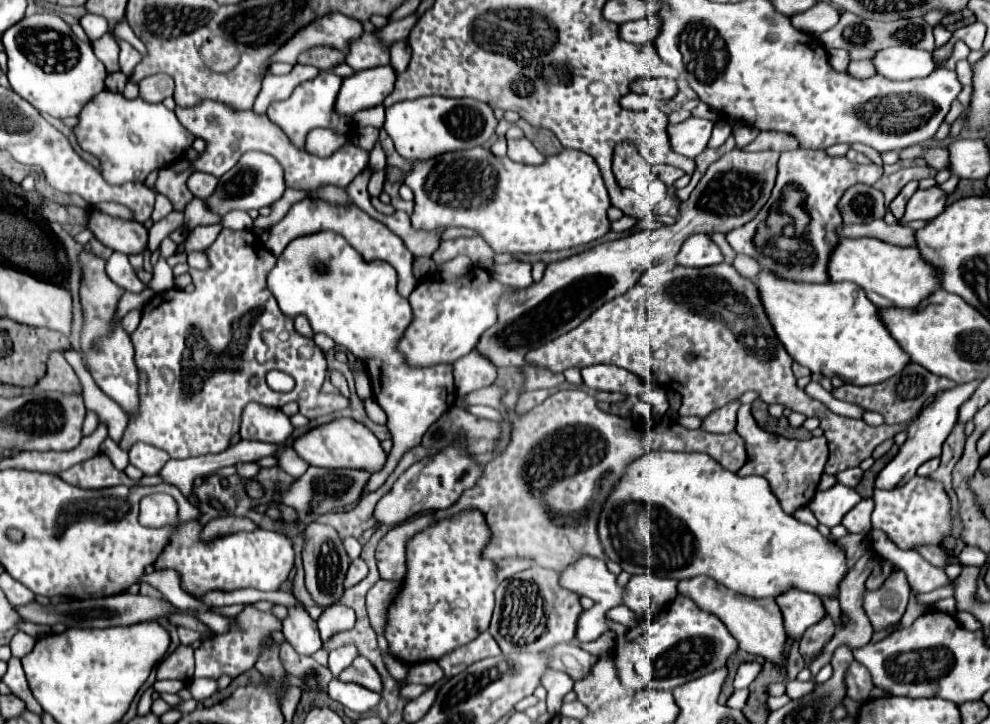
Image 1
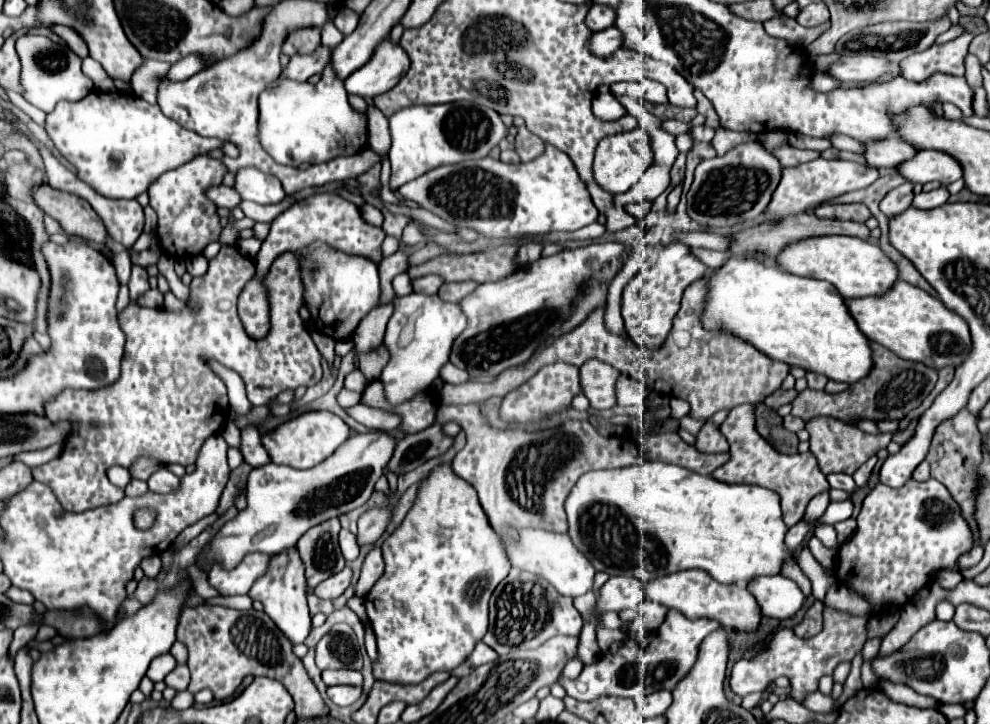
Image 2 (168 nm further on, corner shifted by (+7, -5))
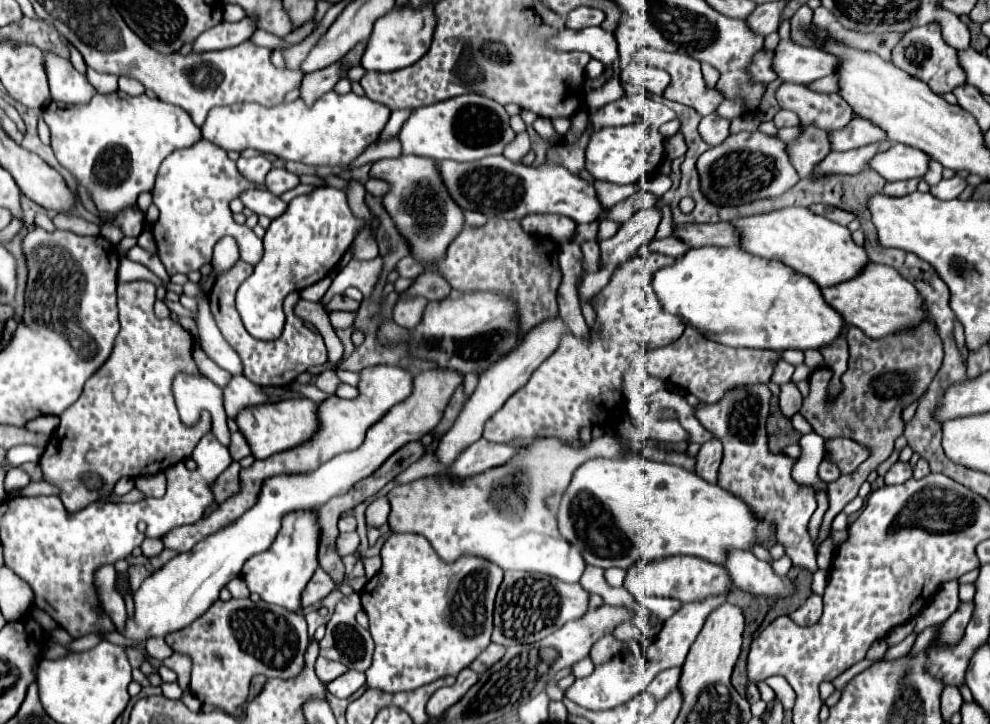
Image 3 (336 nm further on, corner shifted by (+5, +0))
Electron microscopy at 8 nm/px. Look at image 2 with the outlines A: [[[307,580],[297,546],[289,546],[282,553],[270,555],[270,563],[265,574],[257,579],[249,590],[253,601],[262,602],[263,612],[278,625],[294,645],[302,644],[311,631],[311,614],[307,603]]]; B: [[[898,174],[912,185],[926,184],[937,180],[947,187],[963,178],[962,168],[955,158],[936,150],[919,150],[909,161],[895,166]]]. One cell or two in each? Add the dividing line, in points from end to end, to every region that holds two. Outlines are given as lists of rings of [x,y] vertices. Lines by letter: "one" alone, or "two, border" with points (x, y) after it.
A: one
B: one

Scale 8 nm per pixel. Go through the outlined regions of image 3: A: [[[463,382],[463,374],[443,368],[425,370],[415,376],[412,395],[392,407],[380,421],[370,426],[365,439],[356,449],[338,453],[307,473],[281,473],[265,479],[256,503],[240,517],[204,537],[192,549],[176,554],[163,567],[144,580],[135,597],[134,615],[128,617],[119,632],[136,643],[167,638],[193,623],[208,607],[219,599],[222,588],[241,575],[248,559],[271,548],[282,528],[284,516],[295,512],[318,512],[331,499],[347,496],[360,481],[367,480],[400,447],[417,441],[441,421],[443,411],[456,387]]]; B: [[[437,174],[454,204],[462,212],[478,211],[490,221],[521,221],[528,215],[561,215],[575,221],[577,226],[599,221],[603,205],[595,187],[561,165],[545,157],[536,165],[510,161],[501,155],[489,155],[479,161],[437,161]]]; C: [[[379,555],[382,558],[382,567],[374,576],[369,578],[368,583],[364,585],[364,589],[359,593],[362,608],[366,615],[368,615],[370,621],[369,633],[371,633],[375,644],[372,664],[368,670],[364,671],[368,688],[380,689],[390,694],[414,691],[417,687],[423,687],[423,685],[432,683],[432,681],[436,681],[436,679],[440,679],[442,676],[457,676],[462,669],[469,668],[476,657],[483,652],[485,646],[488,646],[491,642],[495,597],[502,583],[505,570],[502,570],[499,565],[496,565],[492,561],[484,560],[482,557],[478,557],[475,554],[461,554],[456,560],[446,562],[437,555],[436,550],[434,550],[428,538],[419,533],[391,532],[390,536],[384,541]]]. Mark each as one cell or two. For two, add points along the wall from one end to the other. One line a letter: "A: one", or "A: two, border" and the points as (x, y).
A: one
B: one
C: one

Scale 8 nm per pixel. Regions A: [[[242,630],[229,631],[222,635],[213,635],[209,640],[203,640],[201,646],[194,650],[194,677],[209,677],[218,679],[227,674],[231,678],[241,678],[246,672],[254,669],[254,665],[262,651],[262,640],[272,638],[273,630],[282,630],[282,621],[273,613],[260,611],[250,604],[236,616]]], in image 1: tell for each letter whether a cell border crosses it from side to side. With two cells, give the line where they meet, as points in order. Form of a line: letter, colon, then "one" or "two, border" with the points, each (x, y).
A: one

